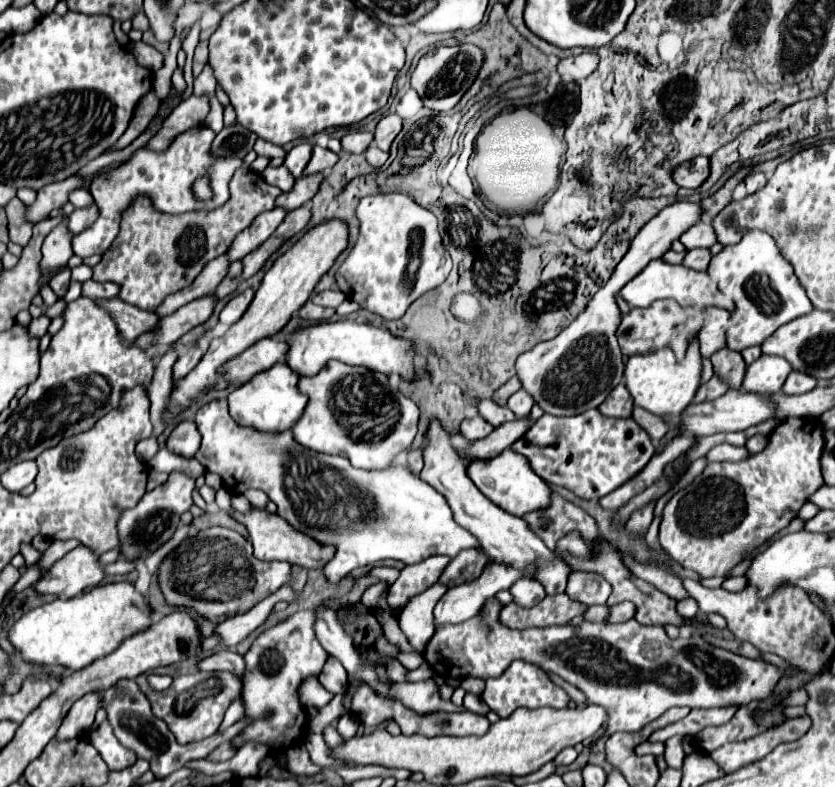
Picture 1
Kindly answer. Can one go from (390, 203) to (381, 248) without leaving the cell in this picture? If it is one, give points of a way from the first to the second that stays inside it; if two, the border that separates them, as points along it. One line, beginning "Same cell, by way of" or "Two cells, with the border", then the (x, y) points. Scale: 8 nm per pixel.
Same cell, by way of (381, 226)

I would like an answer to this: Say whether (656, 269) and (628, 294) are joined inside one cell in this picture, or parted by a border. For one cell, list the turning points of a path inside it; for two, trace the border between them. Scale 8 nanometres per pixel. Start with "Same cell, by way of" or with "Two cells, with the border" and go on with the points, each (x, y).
Same cell, by way of (646, 287)

